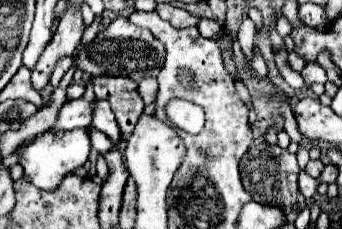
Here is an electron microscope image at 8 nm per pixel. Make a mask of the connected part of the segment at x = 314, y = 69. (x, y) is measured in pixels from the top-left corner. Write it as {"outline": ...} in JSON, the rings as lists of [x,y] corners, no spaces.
{"outline":[[[308,63],[304,69],[302,69],[302,77],[306,81],[306,85],[312,85],[312,83],[326,83],[326,71],[316,65],[316,63]]]}

